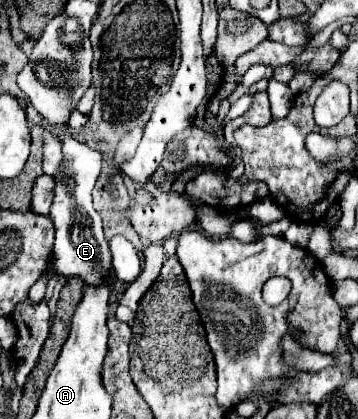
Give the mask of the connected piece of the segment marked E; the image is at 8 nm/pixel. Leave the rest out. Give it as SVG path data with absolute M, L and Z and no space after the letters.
M63 136L61 148L65 154L63 170L67 174L67 180L57 182L55 200L49 214L49 218L55 224L55 248L53 248L55 266L59 274L67 278L79 276L85 282L85 286L93 286L105 280L105 276L113 276L111 254L109 254L109 244L103 236L101 216L95 212L91 202L91 190L97 182L97 176L101 174L103 154L95 148L89 148L73 140L71 136Z

